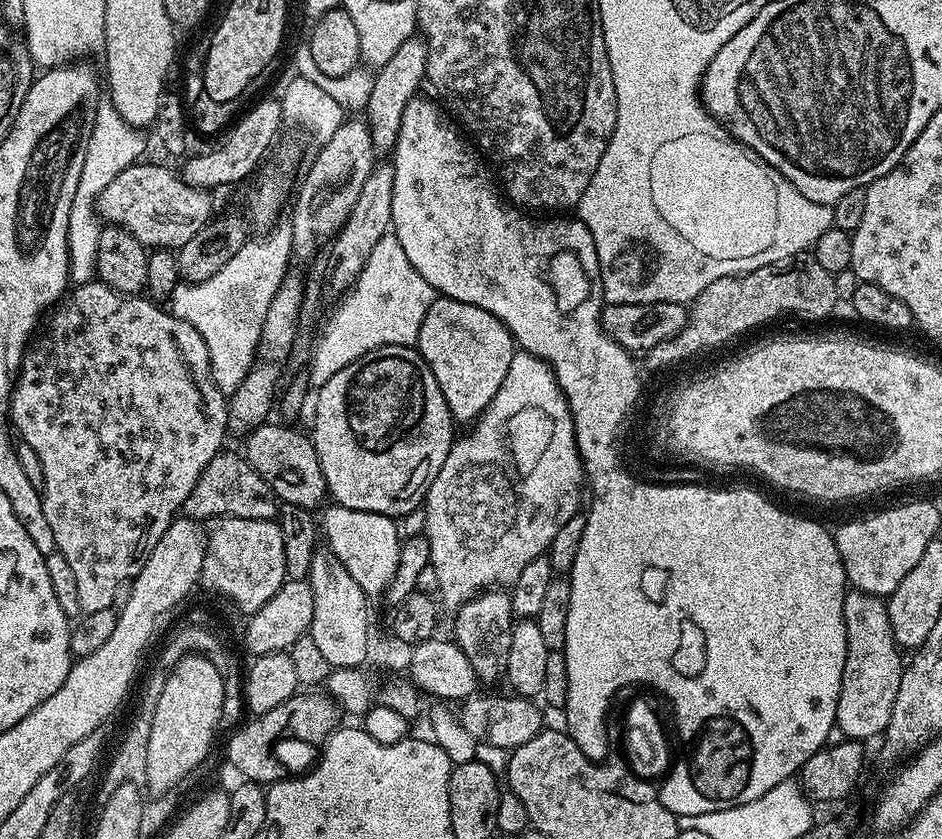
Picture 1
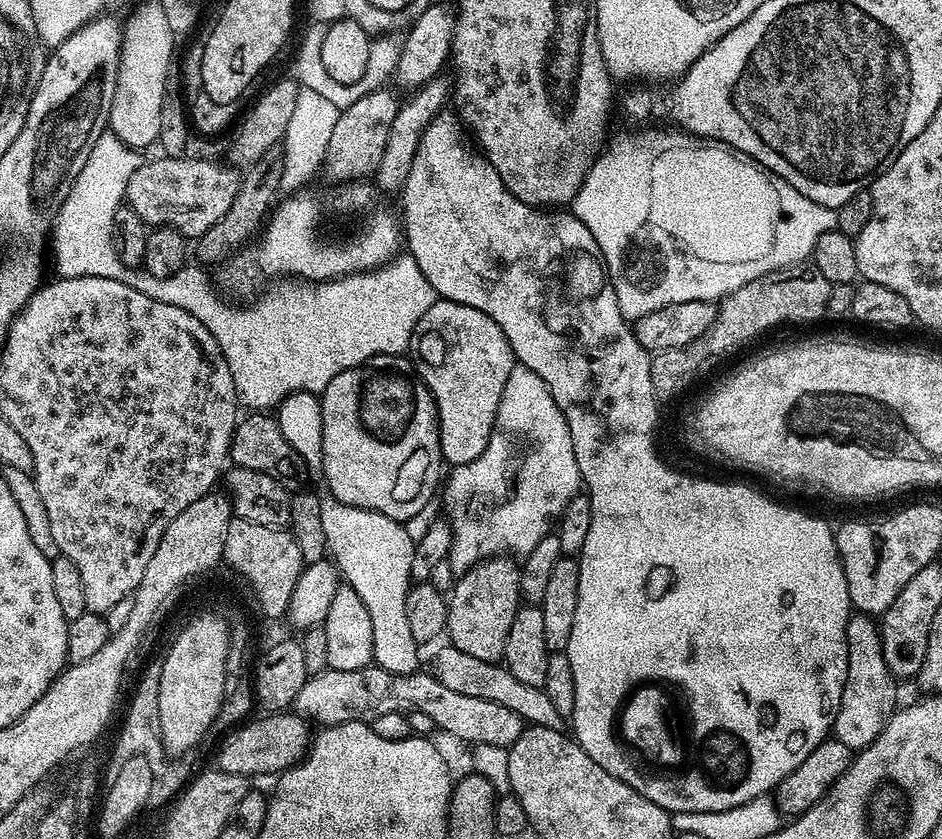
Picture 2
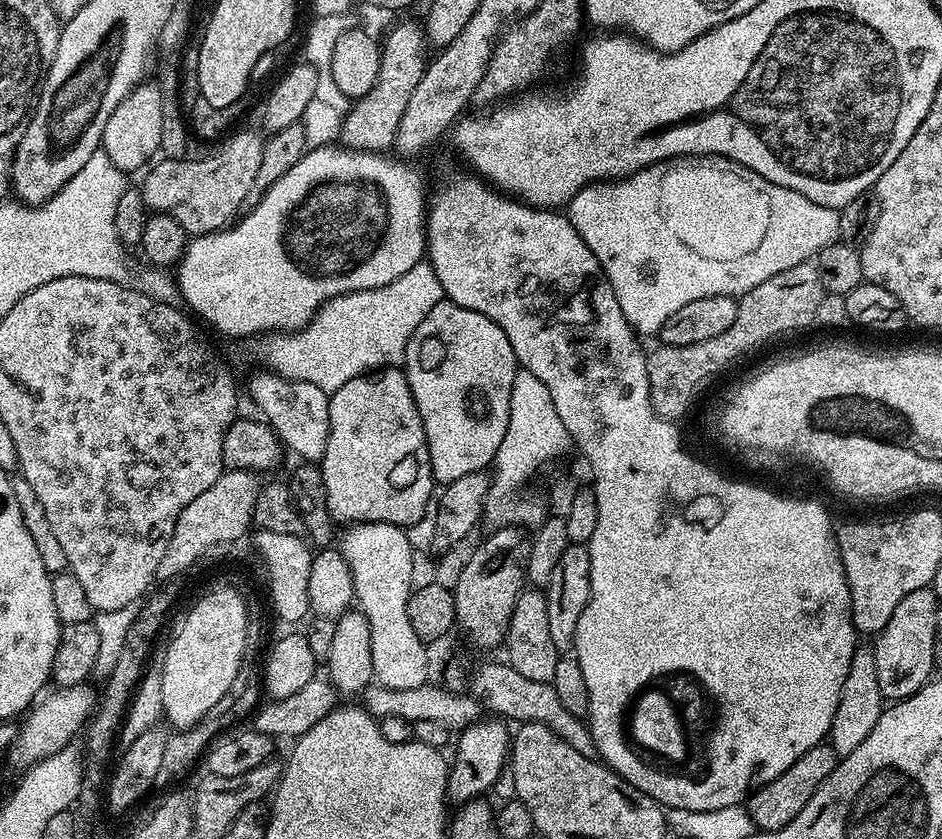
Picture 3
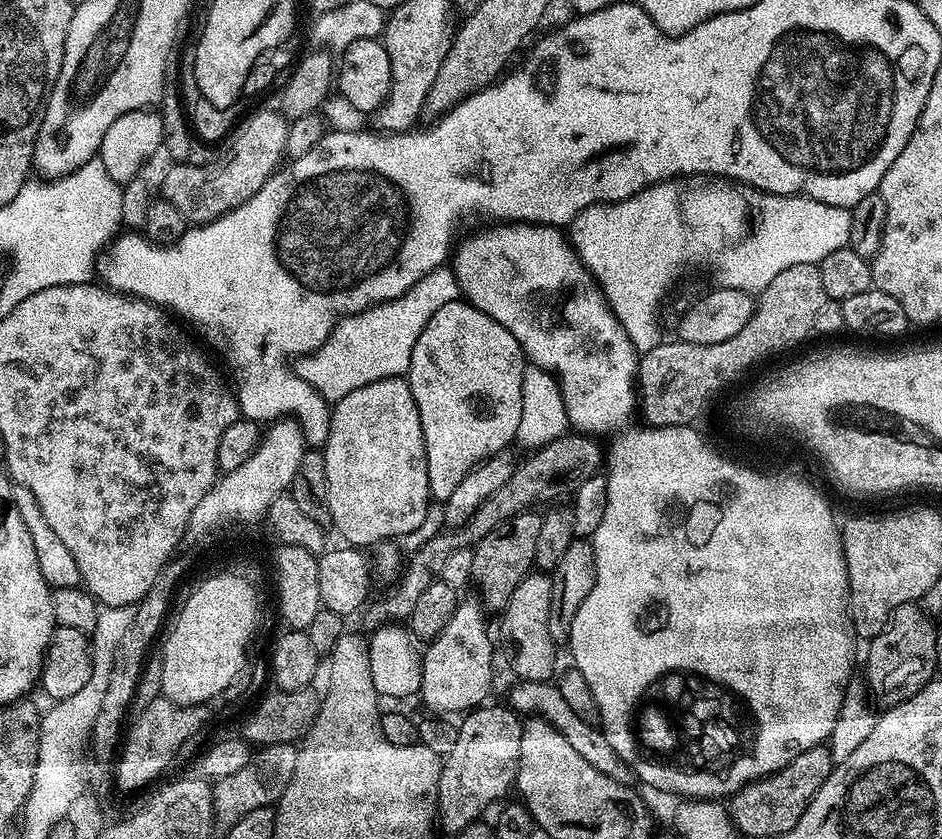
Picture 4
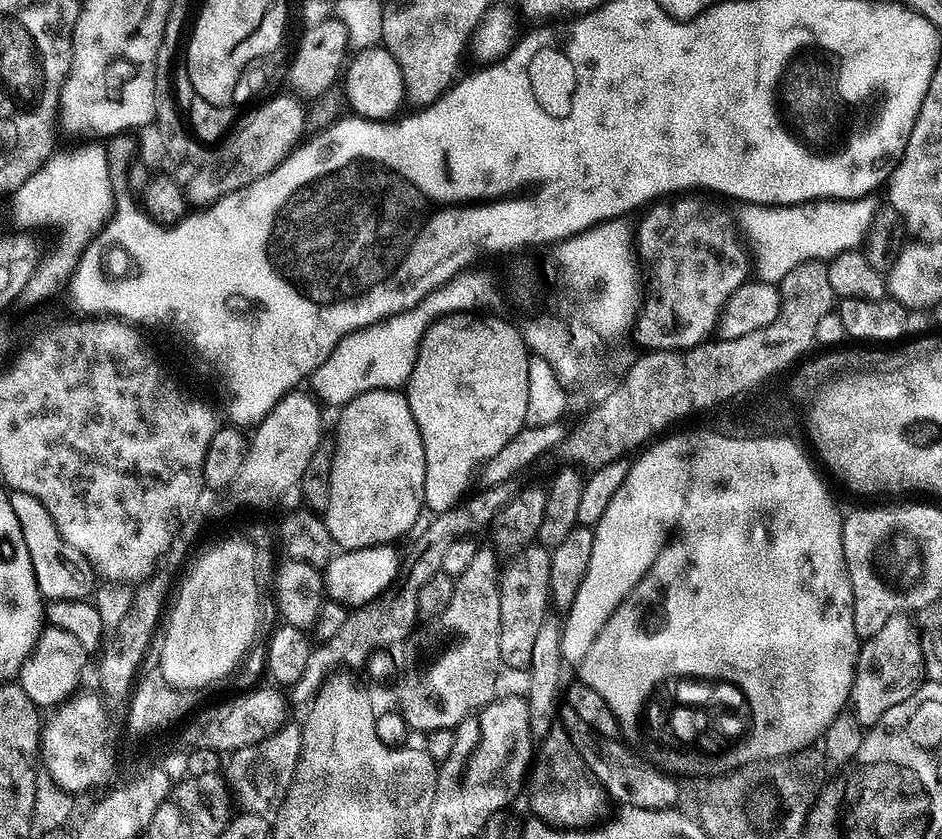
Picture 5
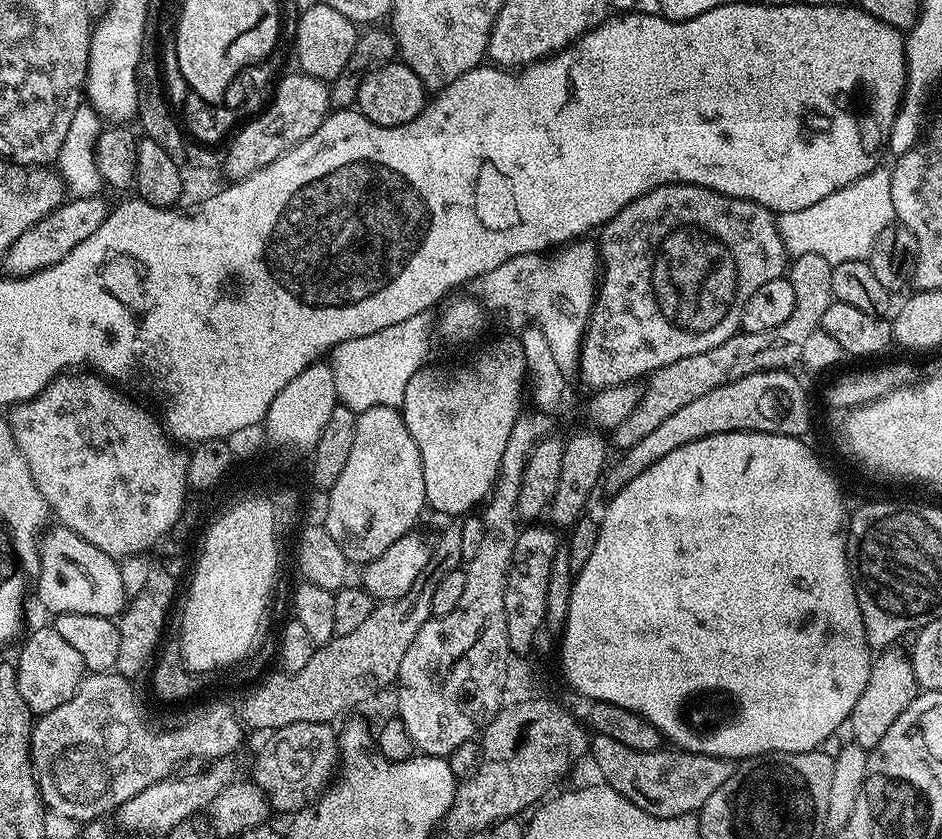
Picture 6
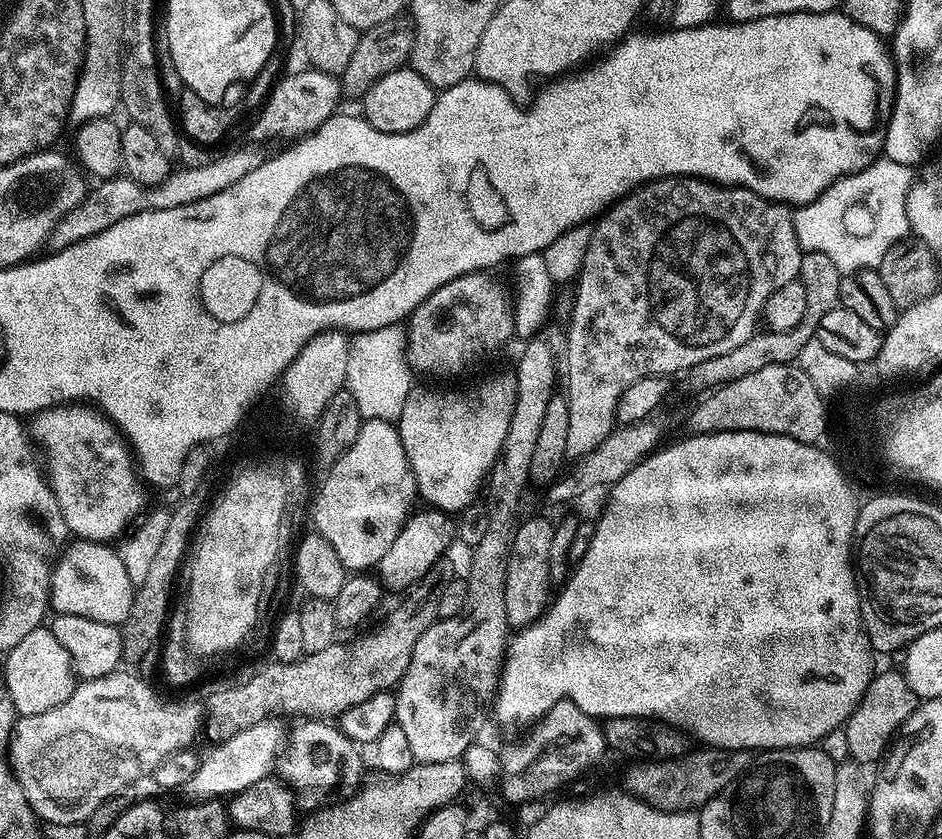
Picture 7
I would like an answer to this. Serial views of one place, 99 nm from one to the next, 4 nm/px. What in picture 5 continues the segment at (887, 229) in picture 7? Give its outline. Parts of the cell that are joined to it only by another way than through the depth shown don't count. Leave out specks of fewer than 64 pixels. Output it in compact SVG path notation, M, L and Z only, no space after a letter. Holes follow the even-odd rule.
M871 195L856 200L814 200L807 204L750 204L746 236L754 251L754 266L759 279L778 282L794 266L807 260L829 261L833 256L851 252L863 245L878 204Z

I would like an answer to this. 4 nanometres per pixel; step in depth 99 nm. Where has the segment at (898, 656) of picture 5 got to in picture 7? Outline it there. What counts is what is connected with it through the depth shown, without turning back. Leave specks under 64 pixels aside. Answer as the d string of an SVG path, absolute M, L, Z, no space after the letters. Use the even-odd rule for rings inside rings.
M903 671L882 672L873 675L866 694L862 694L858 706L842 728L848 752L852 755L849 757L858 764L875 765L889 751L894 737L918 707L918 697L908 689Z

